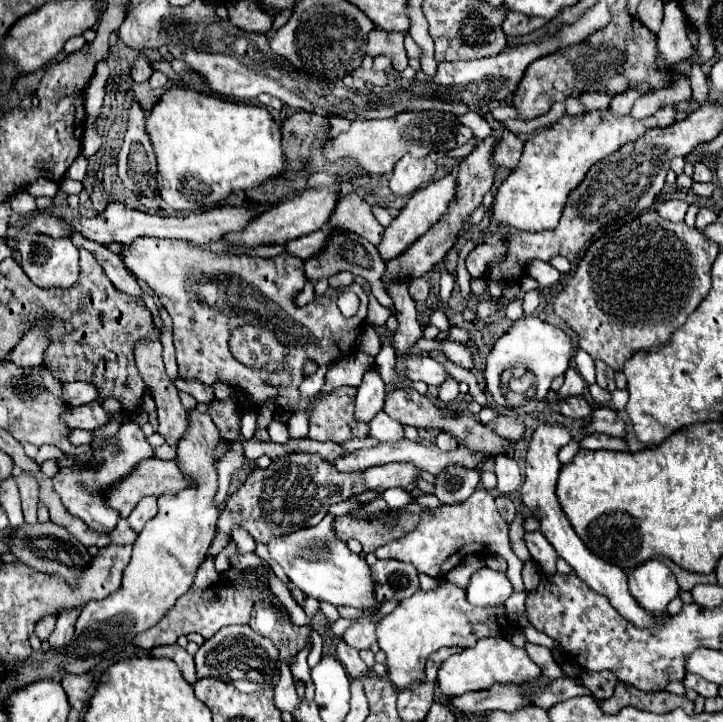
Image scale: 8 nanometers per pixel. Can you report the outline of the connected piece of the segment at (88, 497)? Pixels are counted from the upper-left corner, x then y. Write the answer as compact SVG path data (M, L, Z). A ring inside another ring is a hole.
M134 422L122 424L112 438L104 436L92 442L92 458L88 460L88 464L86 462L80 464L72 458L58 458L56 460L58 472L52 478L54 492L60 496L64 508L98 532L110 532L120 518L120 514L114 508L110 508L106 502L108 488L112 488L124 476L128 476L138 462L154 458L154 448L148 444L142 428L136 426ZM112 438L116 438L116 442L112 442Z

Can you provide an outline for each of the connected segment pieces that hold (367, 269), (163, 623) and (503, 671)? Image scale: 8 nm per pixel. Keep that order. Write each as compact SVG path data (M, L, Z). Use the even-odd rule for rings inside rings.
M330 228L330 232L328 232L328 246L324 246L316 256L304 260L304 276L306 276L308 282L318 284L320 278L330 278L330 276L334 276L334 274L338 274L338 272L344 272L344 270L354 272L356 276L366 278L366 280L372 284L372 292L374 292L376 300L378 300L382 306L386 306L386 308L390 308L390 310L394 312L392 298L390 298L388 294L384 294L382 282L380 282L380 278L382 278L382 274L384 274L384 268L386 268L384 260L380 258L378 250L376 250L368 240L362 240L362 238L356 236L354 232L348 232L348 230L342 230L342 228Z
M214 584L206 590L190 590L184 596L180 596L174 604L174 608L152 628L142 632L140 636L134 638L134 644L140 648L154 648L154 646L166 646L166 644L176 644L180 636L186 636L190 632L198 632L204 638L214 636L220 628L228 624L248 624L250 620L250 610L256 600L272 600L274 604L280 604L276 596L270 592L268 584L242 584L242 586L228 586L228 584Z
M484 638L478 640L476 646L466 648L460 654L452 654L448 660L442 662L438 670L438 686L442 694L446 696L462 696L464 692L476 692L476 690L488 690L496 682L506 684L506 682L526 682L530 678L540 676L542 670L536 666L524 648L514 646L506 638Z

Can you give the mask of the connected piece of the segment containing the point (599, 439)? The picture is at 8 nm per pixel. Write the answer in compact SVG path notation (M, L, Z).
M604 434L586 436L580 442L580 446L586 448L586 450L616 450L616 452L626 452L626 442L622 438L612 438L612 436L604 436Z

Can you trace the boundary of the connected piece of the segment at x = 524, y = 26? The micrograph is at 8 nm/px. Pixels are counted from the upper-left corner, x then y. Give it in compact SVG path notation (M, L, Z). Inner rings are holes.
M508 12L506 20L502 22L502 30L510 38L520 38L524 34L532 34L532 32L544 28L546 24L548 24L548 20L544 20L544 18L530 18L530 16L524 16L518 12Z

